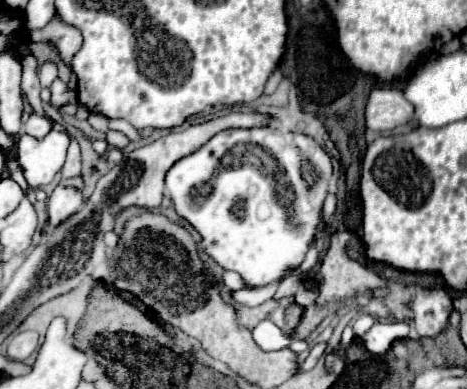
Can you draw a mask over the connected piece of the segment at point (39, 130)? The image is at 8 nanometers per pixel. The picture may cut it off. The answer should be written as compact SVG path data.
M31 113L31 117L25 123L25 133L31 137L37 137L37 139L43 139L49 131L51 131L51 123L47 119Z

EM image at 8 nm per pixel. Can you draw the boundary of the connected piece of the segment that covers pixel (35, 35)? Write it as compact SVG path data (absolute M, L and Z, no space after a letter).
M51 19L47 23L47 27L43 29L26 31L26 41L29 43L37 43L37 41L49 41L51 45L55 45L61 53L61 59L65 63L71 63L73 55L81 49L83 45L83 37L81 37L81 31L73 25L67 25L63 23L61 19Z

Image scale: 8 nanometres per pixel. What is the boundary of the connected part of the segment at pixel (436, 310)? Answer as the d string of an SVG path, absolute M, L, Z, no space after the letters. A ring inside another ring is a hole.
M443 287L433 289L421 289L409 303L409 309L413 313L413 329L421 337L435 337L439 335L445 325L447 317L451 313L451 297Z

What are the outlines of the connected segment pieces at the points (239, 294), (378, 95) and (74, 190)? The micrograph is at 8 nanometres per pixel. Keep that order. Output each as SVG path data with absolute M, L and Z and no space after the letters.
M275 281L273 285L267 285L263 289L241 289L241 291L235 291L233 293L233 301L239 303L239 305L255 307L255 305L267 301L269 297L273 297L275 291L277 291L277 285L279 285L279 281Z
M397 87L373 89L365 107L365 127L373 131L391 131L413 117L413 107Z
M73 177L61 181L49 197L49 225L57 227L83 207L83 179Z

